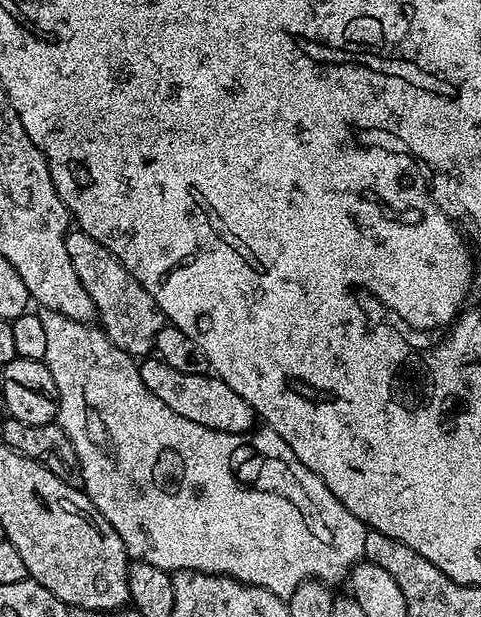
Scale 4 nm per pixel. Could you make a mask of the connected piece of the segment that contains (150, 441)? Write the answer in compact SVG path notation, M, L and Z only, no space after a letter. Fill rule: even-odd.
M43 308L38 315L41 318L41 326L45 329L45 363L49 366L49 374L53 374L53 382L57 382L59 391L57 423L71 440L79 459L79 469L83 475L82 487L88 498L97 506L99 513L111 523L113 530L117 530L132 561L144 560L172 574L186 570L231 576L241 584L252 584L286 598L306 580L322 580L331 586L335 586L338 580L346 581L351 569L364 559L363 547L369 531L367 525L361 523L349 510L345 510L345 506L329 491L325 482L321 482L317 474L313 474L299 461L297 454L289 450L286 442L272 428L263 426L246 434L225 434L209 430L205 426L197 426L197 422L189 422L189 418L173 414L173 410L169 410L169 406L165 406L165 402L157 398L157 394L152 394L145 387L145 382L141 382L136 357L113 346L111 339L103 333L102 327L92 326L90 323L82 324L49 308Z

